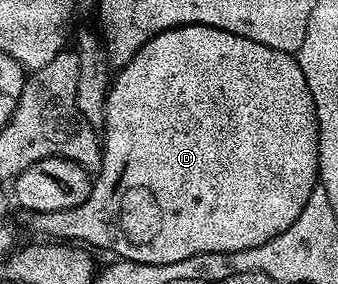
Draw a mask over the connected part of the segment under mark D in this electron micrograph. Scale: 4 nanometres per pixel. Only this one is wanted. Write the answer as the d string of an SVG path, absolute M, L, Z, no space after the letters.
M174 26L171 30L160 32L152 40L144 43L134 53L132 60L128 60L121 66L117 73L113 75L110 91L106 97L106 129L101 135L100 141L102 143L102 167L96 171L96 177L90 187L88 200L84 200L84 204L80 204L71 210L48 212L47 214L44 212L27 213L25 215L26 226L30 230L35 230L38 234L47 234L50 237L47 239L50 240L73 240L75 243L85 244L90 248L99 246L102 250L111 250L114 256L128 262L176 264L176 260L188 260L188 256L196 256L197 254L240 252L248 248L256 248L260 244L272 240L272 236L280 236L280 232L284 232L284 228L288 228L288 224L292 224L292 220L296 220L296 216L300 216L300 212L304 212L304 204L308 204L315 186L319 185L320 182L318 177L318 121L316 120L316 108L312 100L312 92L308 92L308 80L304 80L304 72L300 72L300 64L297 57L294 54L286 54L276 48L268 48L268 44L256 44L256 40L248 40L244 36L236 36L232 32L224 32L220 28L212 28L211 26Z

